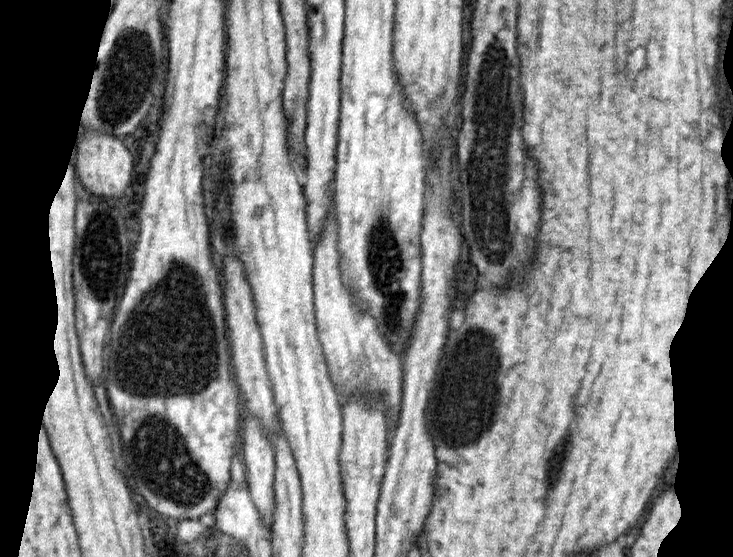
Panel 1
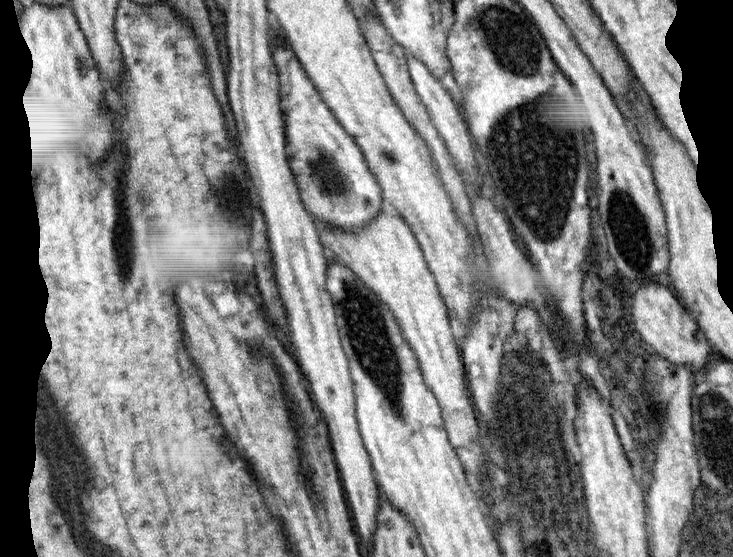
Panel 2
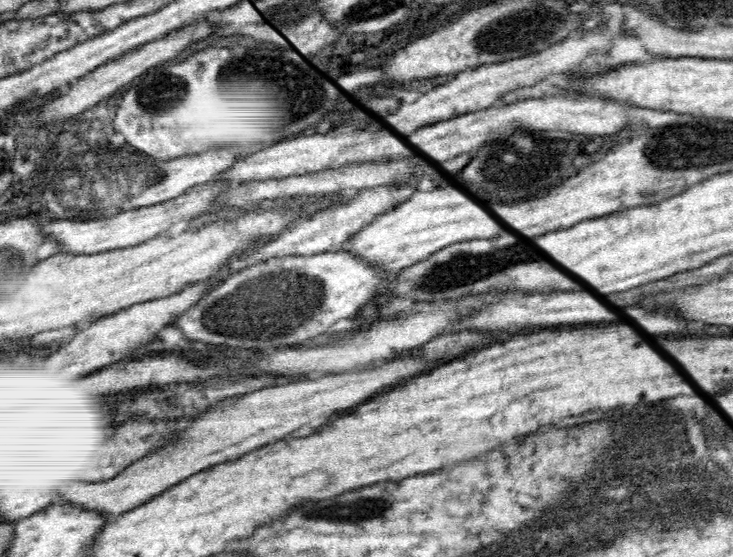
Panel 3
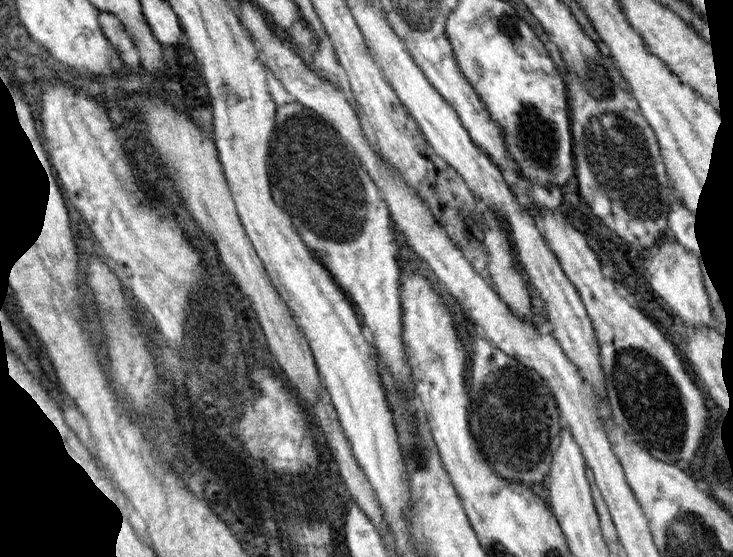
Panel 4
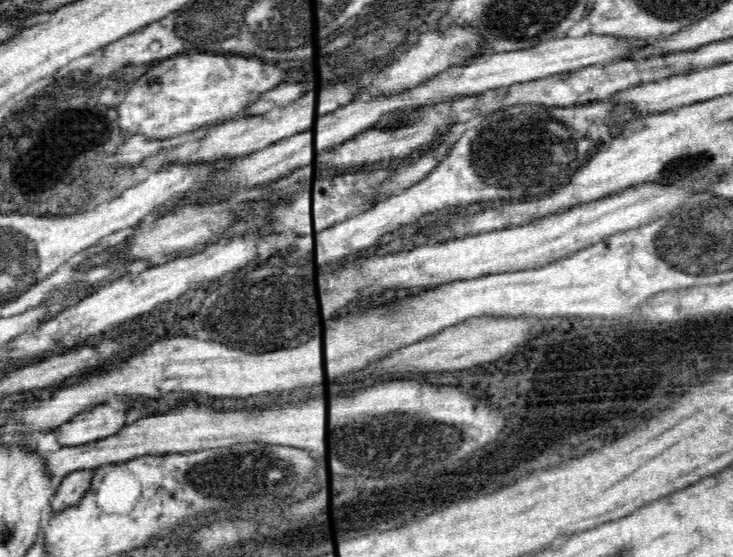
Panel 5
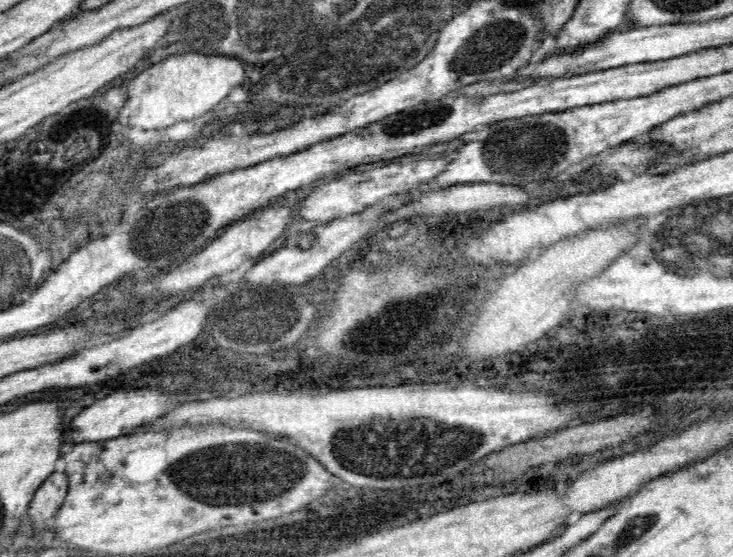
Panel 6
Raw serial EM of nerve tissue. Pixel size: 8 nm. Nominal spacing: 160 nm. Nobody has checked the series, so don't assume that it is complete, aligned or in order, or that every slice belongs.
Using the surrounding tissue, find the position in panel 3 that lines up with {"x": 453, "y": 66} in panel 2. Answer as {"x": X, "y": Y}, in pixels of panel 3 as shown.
{"x": 182, "y": 162}

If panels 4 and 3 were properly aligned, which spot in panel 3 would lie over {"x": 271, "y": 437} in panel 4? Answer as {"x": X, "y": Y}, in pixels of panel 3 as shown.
{"x": 514, "y": 386}

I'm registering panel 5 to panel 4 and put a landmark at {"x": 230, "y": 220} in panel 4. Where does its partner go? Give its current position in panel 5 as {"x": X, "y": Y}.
{"x": 300, "y": 395}

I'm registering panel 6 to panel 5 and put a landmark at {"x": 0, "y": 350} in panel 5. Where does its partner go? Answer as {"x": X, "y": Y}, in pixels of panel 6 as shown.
{"x": 7, "y": 357}

